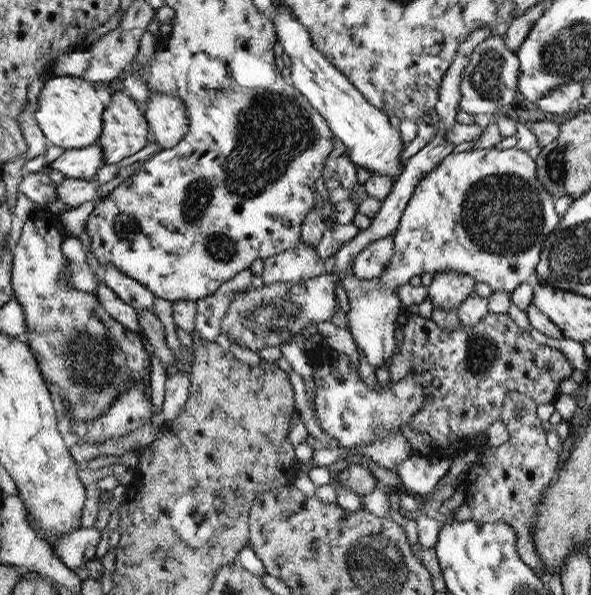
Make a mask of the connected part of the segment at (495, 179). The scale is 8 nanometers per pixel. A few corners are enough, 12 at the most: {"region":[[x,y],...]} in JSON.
{"region":[[523,148],[450,153],[415,187],[348,327],[390,363],[399,285],[512,294],[561,222]]}

